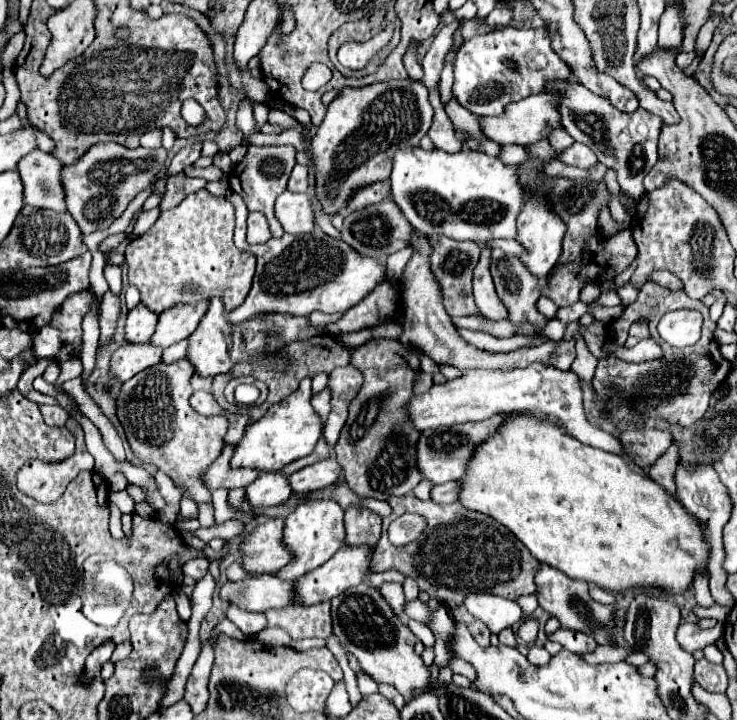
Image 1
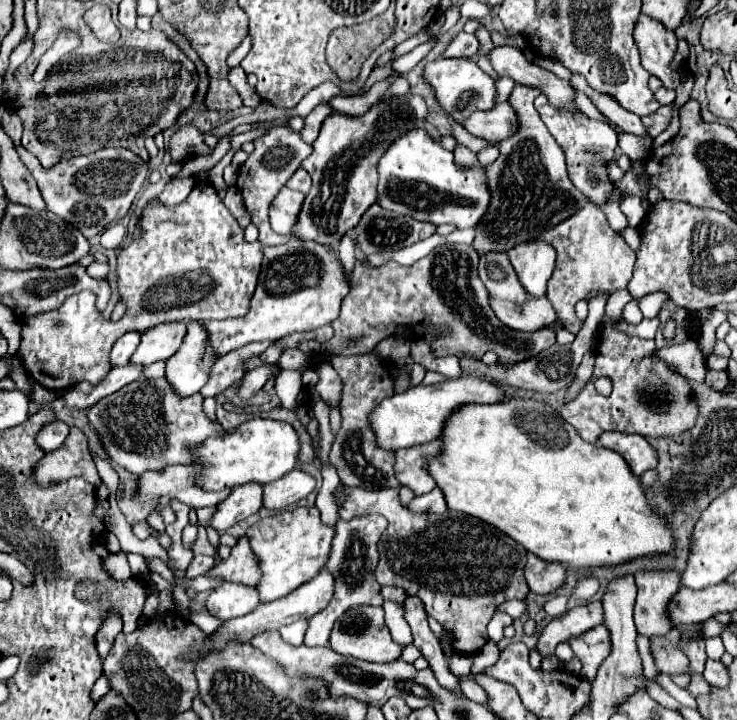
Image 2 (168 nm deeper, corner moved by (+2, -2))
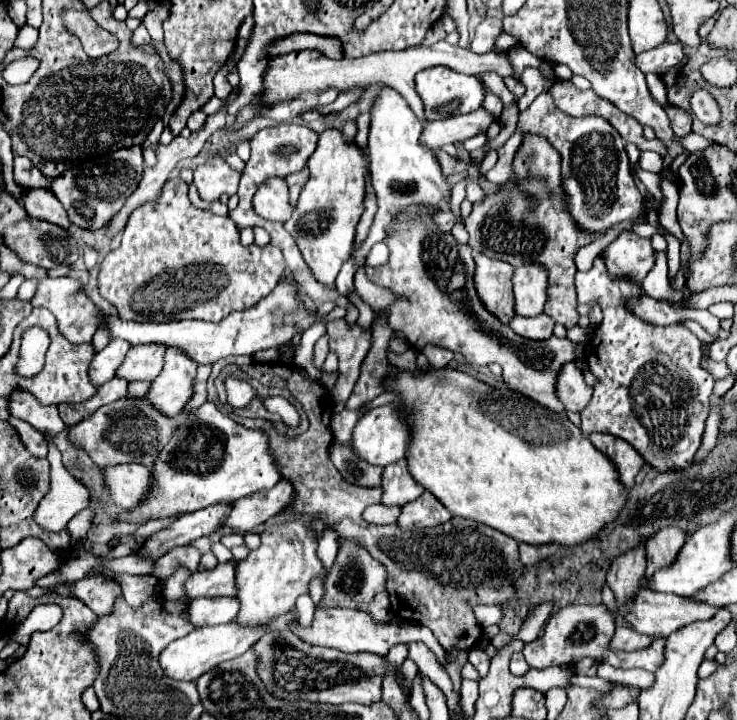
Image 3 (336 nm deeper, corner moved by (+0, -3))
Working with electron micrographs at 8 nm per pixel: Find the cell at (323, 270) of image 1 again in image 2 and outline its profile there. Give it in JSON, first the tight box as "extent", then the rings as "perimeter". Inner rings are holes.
{"extent":[203,238,351,356],"perimeter":[[[291,238],[281,246],[263,246],[263,266],[249,312],[241,318],[209,320],[203,326],[209,332],[215,354],[223,356],[249,342],[279,340],[293,332],[307,332],[331,324],[339,316],[341,302],[349,290],[351,280],[343,270],[337,250]]]}

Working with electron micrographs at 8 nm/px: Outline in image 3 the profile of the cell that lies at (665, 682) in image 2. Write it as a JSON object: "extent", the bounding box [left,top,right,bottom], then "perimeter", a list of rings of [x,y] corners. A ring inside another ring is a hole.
{"extent":[597,663,653,689],"perimeter":[[[599,663],[597,677],[603,677],[607,681],[613,681],[623,687],[633,687],[633,689],[645,689],[653,681],[653,675],[643,669],[615,669],[609,663]]]}

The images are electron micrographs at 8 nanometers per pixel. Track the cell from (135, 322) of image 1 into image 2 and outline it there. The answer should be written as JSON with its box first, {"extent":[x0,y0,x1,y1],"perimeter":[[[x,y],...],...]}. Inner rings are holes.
{"extent":[111,332,141,366],"perimeter":[[[129,332],[129,334],[123,334],[121,338],[117,338],[117,342],[113,344],[113,350],[111,350],[111,366],[129,364],[129,358],[137,350],[139,340],[141,340],[139,332]]]}

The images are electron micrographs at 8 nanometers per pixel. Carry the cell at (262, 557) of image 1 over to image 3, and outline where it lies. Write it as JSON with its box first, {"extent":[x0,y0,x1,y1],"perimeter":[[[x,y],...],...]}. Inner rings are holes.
{"extent":[185,561,237,597],"perimeter":[[[235,561],[233,563],[219,563],[211,571],[197,571],[185,581],[185,597],[233,597],[237,593],[235,587]]]}

